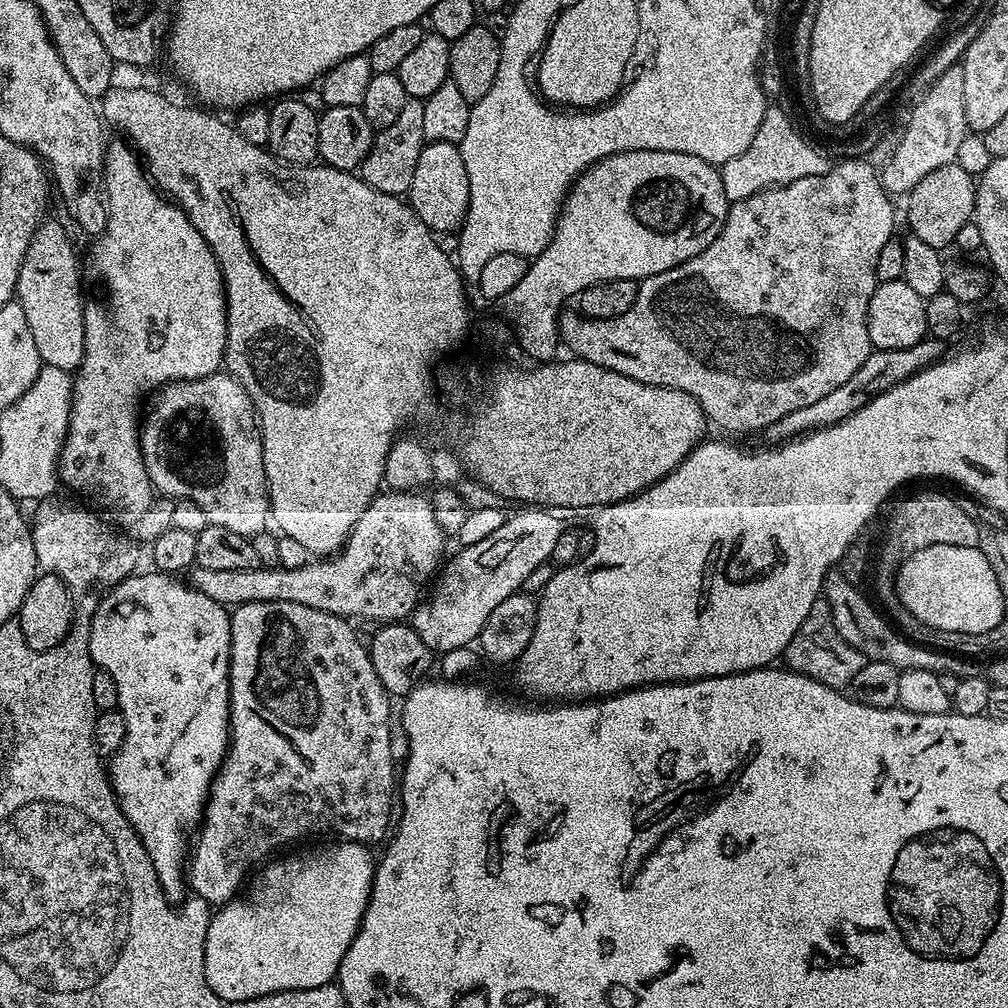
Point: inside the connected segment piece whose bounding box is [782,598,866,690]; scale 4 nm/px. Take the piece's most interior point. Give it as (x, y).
(818, 651)

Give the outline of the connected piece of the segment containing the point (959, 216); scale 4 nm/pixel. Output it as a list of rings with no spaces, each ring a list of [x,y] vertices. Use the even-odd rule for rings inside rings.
[[[959,162],[938,166],[938,170],[926,174],[914,190],[907,193],[908,229],[911,235],[922,238],[926,246],[934,246],[938,250],[955,245],[958,230],[966,226],[976,211],[976,180],[966,170],[962,170]]]

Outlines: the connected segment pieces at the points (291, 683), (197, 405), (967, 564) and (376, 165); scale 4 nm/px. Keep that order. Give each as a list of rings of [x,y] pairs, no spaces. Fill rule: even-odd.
[[[246,602],[245,604],[237,604],[231,609],[230,615],[230,638],[232,645],[230,646],[230,666],[228,667],[228,731],[230,739],[228,742],[228,753],[224,756],[224,761],[220,763],[220,769],[217,770],[215,778],[212,780],[212,786],[208,789],[208,802],[204,806],[204,819],[198,825],[198,831],[194,836],[194,843],[190,848],[190,855],[186,860],[186,884],[195,895],[198,895],[206,901],[209,906],[223,906],[230,900],[237,899],[238,893],[241,891],[240,883],[249,879],[250,873],[257,866],[263,865],[273,854],[279,853],[283,844],[292,844],[295,840],[304,840],[307,836],[320,836],[323,832],[329,832],[329,837],[339,838],[344,842],[355,842],[365,846],[373,846],[380,839],[383,841],[389,835],[390,824],[388,828],[388,819],[393,819],[394,808],[392,812],[392,800],[394,804],[394,776],[392,780],[392,720],[394,724],[394,712],[392,716],[392,708],[388,705],[390,695],[383,688],[382,682],[379,681],[378,674],[375,672],[373,657],[369,655],[369,649],[366,647],[365,641],[360,641],[356,637],[356,632],[351,628],[349,621],[343,616],[335,616],[334,614],[326,614],[322,610],[314,610],[310,606],[302,606],[298,602]]]
[[[221,370],[197,380],[173,380],[151,397],[152,409],[147,409],[140,430],[140,449],[153,489],[173,501],[198,502],[208,523],[226,526],[234,534],[249,538],[269,527],[268,487],[266,470],[262,466],[262,438],[256,407],[236,377]]]
[[[945,544],[926,546],[926,550],[918,550],[913,556],[904,560],[903,566],[896,571],[894,587],[902,606],[915,620],[947,632],[957,632],[962,635],[986,634],[1003,621],[1003,614],[1006,611],[998,578],[990,568],[986,556],[977,547]]]
[[[408,98],[398,118],[373,135],[370,150],[358,169],[360,179],[374,186],[374,190],[382,190],[382,194],[398,197],[407,194],[414,182],[414,166],[418,166],[418,154],[422,154],[426,143],[422,130],[423,118],[424,102]]]

